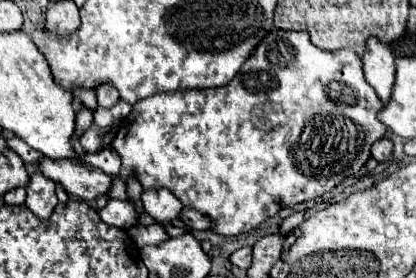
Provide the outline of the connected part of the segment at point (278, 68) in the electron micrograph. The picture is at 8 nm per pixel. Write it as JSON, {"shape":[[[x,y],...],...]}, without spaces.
{"shape":[[[272,30],[260,44],[256,46],[256,52],[242,64],[240,72],[232,78],[232,82],[220,86],[220,88],[196,88],[188,92],[164,92],[154,94],[150,98],[140,100],[136,106],[132,106],[132,112],[126,120],[122,120],[116,138],[112,140],[114,150],[118,152],[122,166],[120,166],[120,180],[126,182],[128,178],[136,178],[144,190],[160,190],[168,188],[186,208],[194,208],[206,216],[210,216],[216,224],[218,234],[224,236],[236,236],[242,232],[248,232],[256,228],[260,222],[276,216],[284,208],[292,208],[304,200],[312,200],[322,196],[324,192],[338,186],[344,178],[356,174],[366,160],[370,158],[370,146],[380,140],[386,132],[386,126],[376,120],[376,112],[382,108],[382,100],[376,96],[372,86],[362,76],[362,62],[356,52],[352,50],[334,50],[326,52],[316,48],[306,32],[288,32],[288,30]]]}

